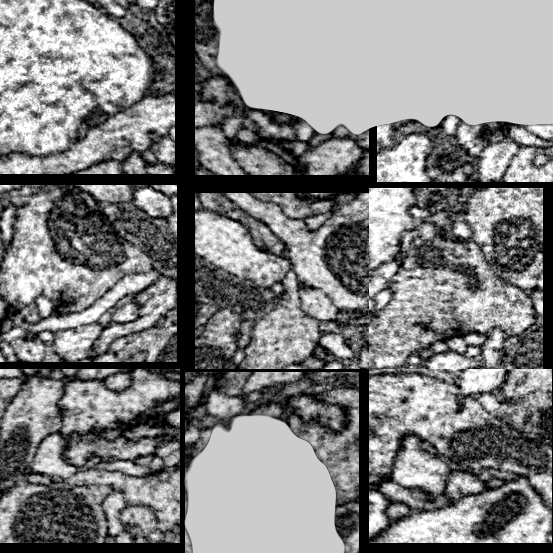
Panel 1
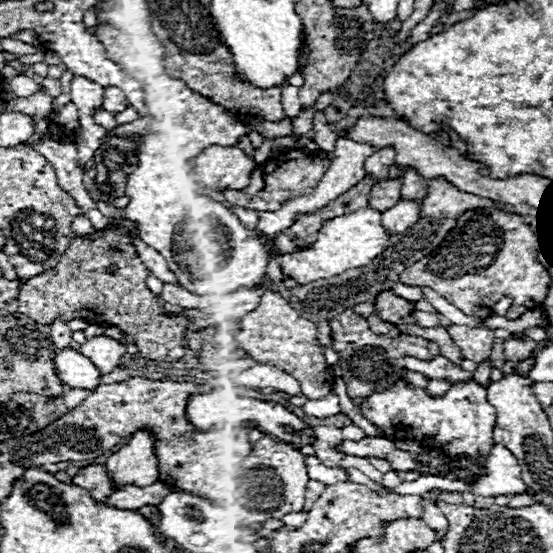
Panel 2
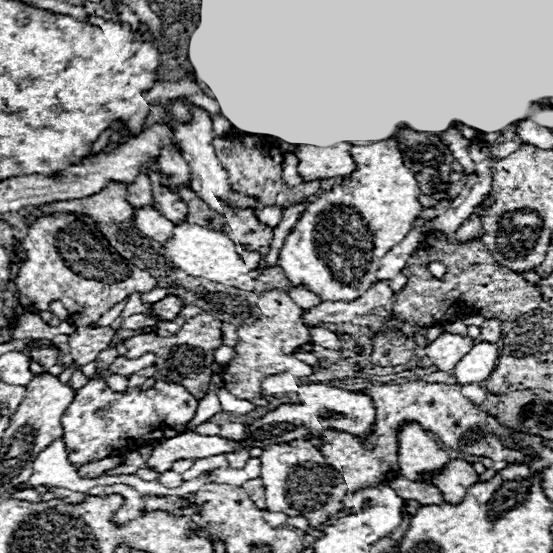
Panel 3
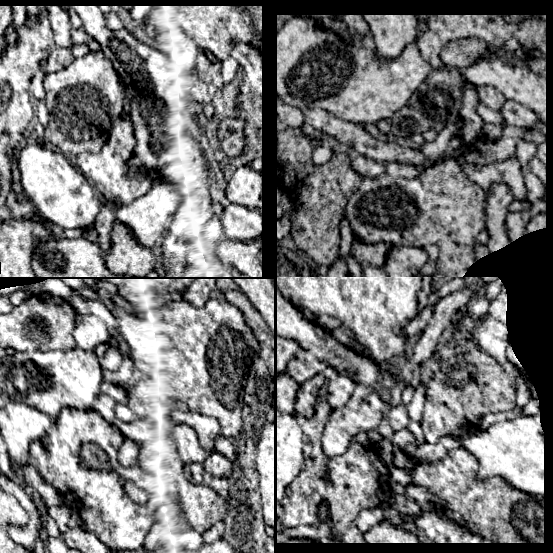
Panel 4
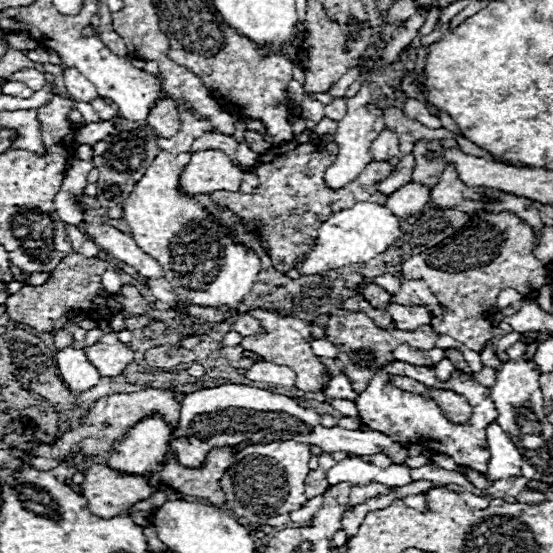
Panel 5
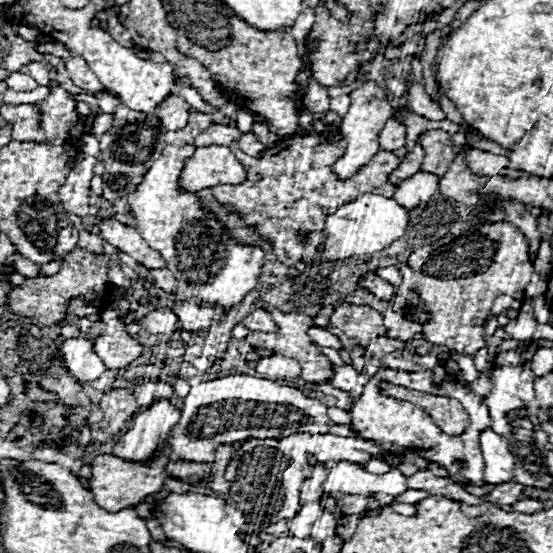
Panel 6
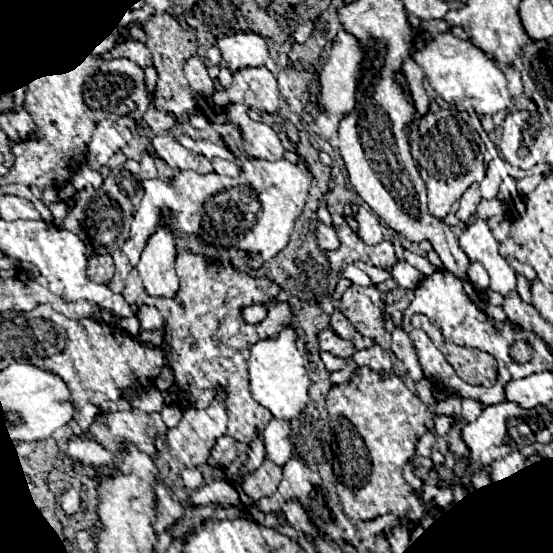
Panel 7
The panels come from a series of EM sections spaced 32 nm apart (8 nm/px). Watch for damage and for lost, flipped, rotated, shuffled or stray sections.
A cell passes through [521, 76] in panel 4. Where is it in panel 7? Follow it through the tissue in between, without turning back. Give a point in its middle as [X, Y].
[60, 255]

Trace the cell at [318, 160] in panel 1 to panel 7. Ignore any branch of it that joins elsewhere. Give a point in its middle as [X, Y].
[156, 264]

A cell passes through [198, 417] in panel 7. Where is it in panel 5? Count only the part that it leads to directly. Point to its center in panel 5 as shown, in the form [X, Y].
[362, 122]

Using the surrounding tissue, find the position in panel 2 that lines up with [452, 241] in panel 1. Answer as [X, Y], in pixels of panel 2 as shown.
[93, 232]

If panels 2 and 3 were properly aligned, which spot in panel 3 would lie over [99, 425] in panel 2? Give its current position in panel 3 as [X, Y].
[454, 422]

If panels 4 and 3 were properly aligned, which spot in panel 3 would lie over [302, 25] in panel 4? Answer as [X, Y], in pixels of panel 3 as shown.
[291, 251]

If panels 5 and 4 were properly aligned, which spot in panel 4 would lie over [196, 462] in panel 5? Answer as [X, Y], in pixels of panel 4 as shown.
[125, 167]

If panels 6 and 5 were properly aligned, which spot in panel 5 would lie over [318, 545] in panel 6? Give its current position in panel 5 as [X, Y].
[324, 537]

